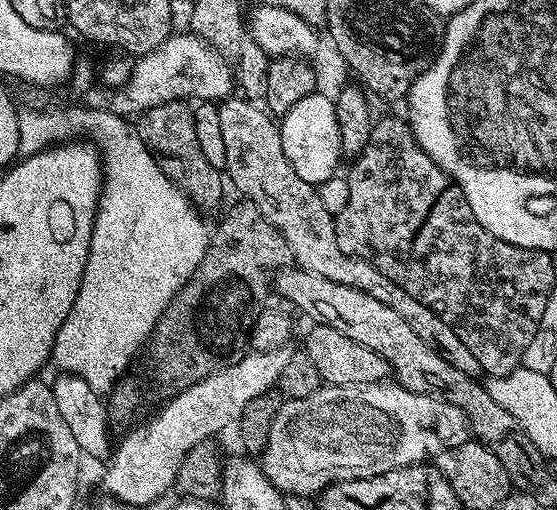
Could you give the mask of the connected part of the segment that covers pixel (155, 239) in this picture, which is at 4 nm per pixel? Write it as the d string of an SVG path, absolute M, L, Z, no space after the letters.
M82 106L83 108L27 108L19 112L19 156L32 156L38 152L46 152L49 148L54 148L57 144L75 142L82 138L90 142L99 149L103 161L103 190L99 194L99 209L95 212L95 221L93 222L93 234L89 242L89 254L85 262L85 270L81 274L81 286L77 290L77 298L73 302L73 310L69 310L69 318L57 330L55 345L51 351L50 363L59 367L58 371L63 374L80 376L90 388L100 394L110 393L112 388L124 378L127 367L131 364L131 359L148 343L148 337L155 331L155 324L161 318L165 309L170 306L170 302L185 287L187 280L194 271L197 270L202 256L207 250L209 241L209 228L203 225L200 209L191 203L191 199L173 183L168 176L161 170L161 166L155 161L155 156L141 142L136 125L130 119L118 116L108 112L106 107L93 108Z

